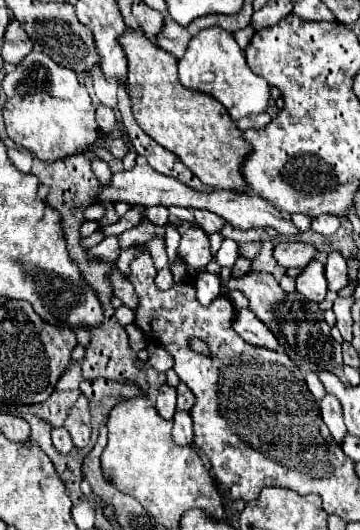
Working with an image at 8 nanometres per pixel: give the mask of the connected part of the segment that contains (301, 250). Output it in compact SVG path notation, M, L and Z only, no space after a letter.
M280 243L274 247L274 259L282 267L300 267L304 269L316 255L314 245L310 243Z

